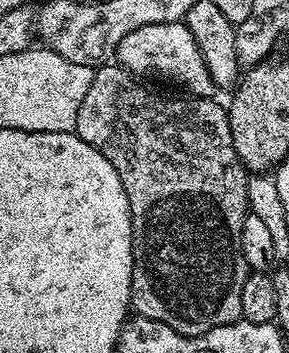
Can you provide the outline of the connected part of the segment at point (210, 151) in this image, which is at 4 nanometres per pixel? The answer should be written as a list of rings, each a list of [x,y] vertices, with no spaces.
[[[103,63],[94,69],[94,78],[92,79],[92,87],[88,87],[88,92],[84,95],[84,103],[80,103],[80,111],[76,111],[76,127],[74,133],[84,143],[88,143],[88,147],[92,147],[96,151],[100,151],[100,155],[104,155],[104,159],[108,159],[108,163],[112,163],[112,167],[116,171],[116,175],[120,175],[120,183],[124,187],[124,195],[128,199],[128,207],[130,208],[130,222],[132,223],[132,239],[134,240],[134,266],[132,267],[132,287],[130,288],[130,307],[137,316],[147,317],[153,321],[164,323],[168,327],[172,327],[172,331],[176,331],[185,337],[199,337],[208,331],[212,331],[216,327],[224,327],[242,320],[242,308],[240,307],[240,295],[244,292],[244,279],[252,272],[244,263],[244,251],[240,251],[240,227],[244,227],[244,219],[248,212],[248,202],[246,199],[246,179],[248,171],[242,165],[242,161],[236,155],[236,147],[232,143],[232,127],[230,126],[230,115],[225,104],[217,105],[217,100],[209,97],[189,97],[186,95],[178,95],[182,97],[173,97],[170,93],[161,93],[158,89],[149,89],[145,80],[139,79],[134,74],[129,73],[127,69],[123,69],[117,63]]]

